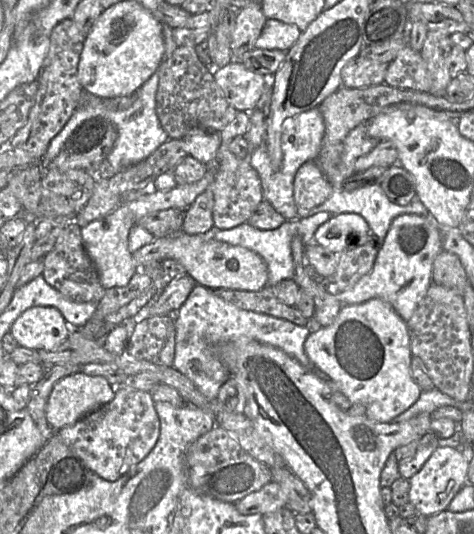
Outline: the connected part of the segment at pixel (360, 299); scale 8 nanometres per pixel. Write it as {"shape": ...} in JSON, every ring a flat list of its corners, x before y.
{"shape":[[402,214,392,221,371,272,351,289,330,295,306,275,302,265,295,267,294,281,314,299,316,308,322,305,321,303,333,301,339,301,342,305,354,305,378,298,389,303,408,323,432,283,433,262,442,250,444,249,439,225,430,215]]}

